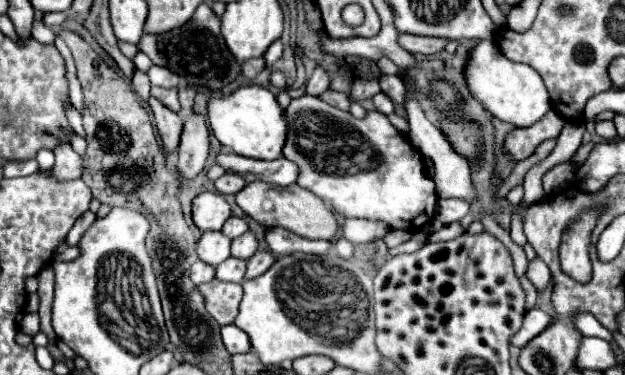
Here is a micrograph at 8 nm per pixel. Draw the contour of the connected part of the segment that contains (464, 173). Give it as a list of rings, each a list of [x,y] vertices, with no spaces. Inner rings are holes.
[[[410,100],[406,104],[406,116],[408,116],[408,122],[410,122],[410,132],[408,132],[408,140],[412,142],[412,146],[434,160],[434,182],[436,182],[436,190],[438,190],[438,196],[440,198],[464,198],[468,202],[474,200],[474,184],[470,180],[470,166],[468,166],[468,160],[464,160],[462,156],[458,156],[450,144],[446,142],[446,138],[442,136],[442,132],[430,122],[426,120],[418,100]]]

